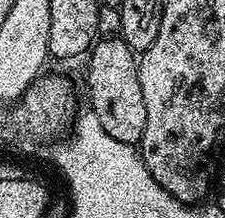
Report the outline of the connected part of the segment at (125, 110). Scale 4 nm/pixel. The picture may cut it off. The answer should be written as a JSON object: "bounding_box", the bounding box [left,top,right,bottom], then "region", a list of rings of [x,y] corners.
{"bounding_box":[87,37,146,145],"region":[[[119,37],[97,38],[87,56],[88,62],[88,99],[90,109],[98,117],[98,125],[114,137],[133,145],[139,144],[142,133],[146,133],[146,101],[142,101],[142,85],[145,80],[140,76],[136,64],[137,52],[131,51]]]}

